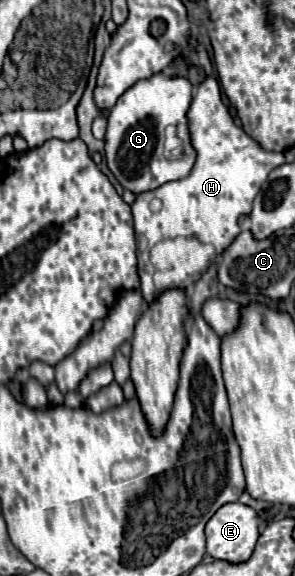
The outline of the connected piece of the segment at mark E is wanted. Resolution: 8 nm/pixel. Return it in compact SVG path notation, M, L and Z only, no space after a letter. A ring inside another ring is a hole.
M241 502L223 504L205 526L207 554L217 560L249 560L259 538L257 512Z

